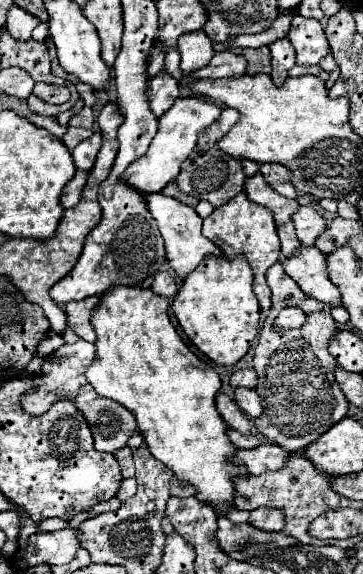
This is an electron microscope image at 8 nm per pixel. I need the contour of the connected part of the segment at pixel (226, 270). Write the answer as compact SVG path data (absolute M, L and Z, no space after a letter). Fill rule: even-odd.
M243 256L229 260L205 258L183 282L179 294L173 300L173 314L187 338L203 352L211 362L219 366L237 364L251 348L261 320L261 308L253 294L253 272Z

